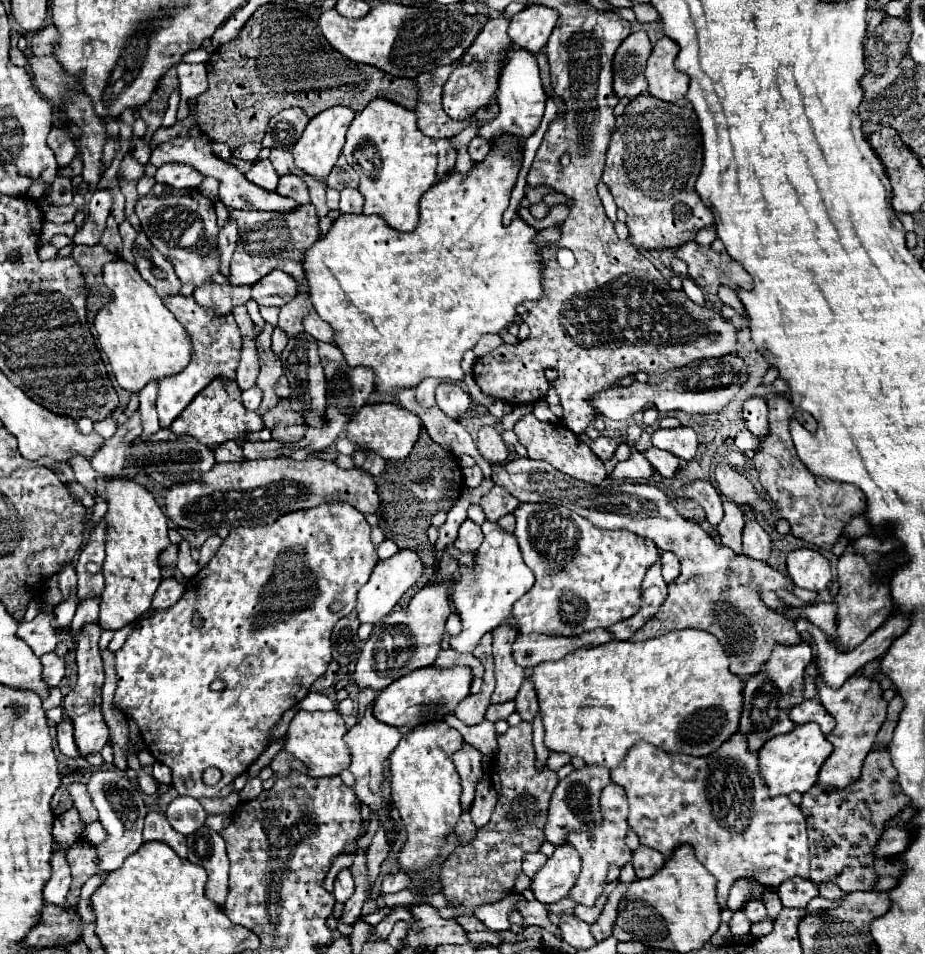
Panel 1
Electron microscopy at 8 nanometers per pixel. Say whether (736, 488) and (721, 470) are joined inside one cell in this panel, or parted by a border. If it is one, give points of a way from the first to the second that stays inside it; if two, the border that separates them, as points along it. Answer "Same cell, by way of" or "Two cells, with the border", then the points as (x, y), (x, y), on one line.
Same cell, by way of (725, 480)

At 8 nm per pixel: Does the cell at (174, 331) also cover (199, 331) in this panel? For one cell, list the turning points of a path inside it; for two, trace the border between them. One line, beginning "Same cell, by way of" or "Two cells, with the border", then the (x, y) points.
Two cells, with the border (157, 381), (178, 374), (178, 372), (184, 370), (191, 360), (190, 335), (187, 333), (186, 328), (178, 322), (174, 314), (164, 306), (163, 299)

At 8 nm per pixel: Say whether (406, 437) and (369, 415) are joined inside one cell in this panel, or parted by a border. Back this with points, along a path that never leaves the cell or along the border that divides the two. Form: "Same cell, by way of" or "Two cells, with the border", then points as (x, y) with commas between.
Same cell, by way of (386, 430)

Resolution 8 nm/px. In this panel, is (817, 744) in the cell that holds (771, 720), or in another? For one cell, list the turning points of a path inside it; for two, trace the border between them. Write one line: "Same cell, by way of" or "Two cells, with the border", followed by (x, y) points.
Two cells, with the border (757, 752), (770, 738), (791, 732), (795, 728), (795, 725)

